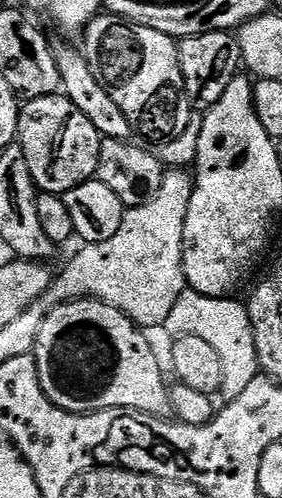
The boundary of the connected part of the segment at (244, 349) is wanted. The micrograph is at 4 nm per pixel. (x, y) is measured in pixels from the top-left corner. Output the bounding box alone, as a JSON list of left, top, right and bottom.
[163,289,261,401]

